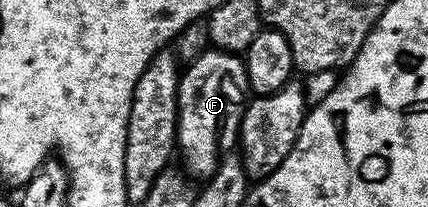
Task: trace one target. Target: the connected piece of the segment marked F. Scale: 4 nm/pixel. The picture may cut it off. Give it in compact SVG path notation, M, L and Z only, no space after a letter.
M208 50L182 69L175 143L178 155L183 155L181 164L188 176L199 182L210 180L221 157L236 147L239 123L249 100L247 91L247 71L243 65L243 56L234 52Z

